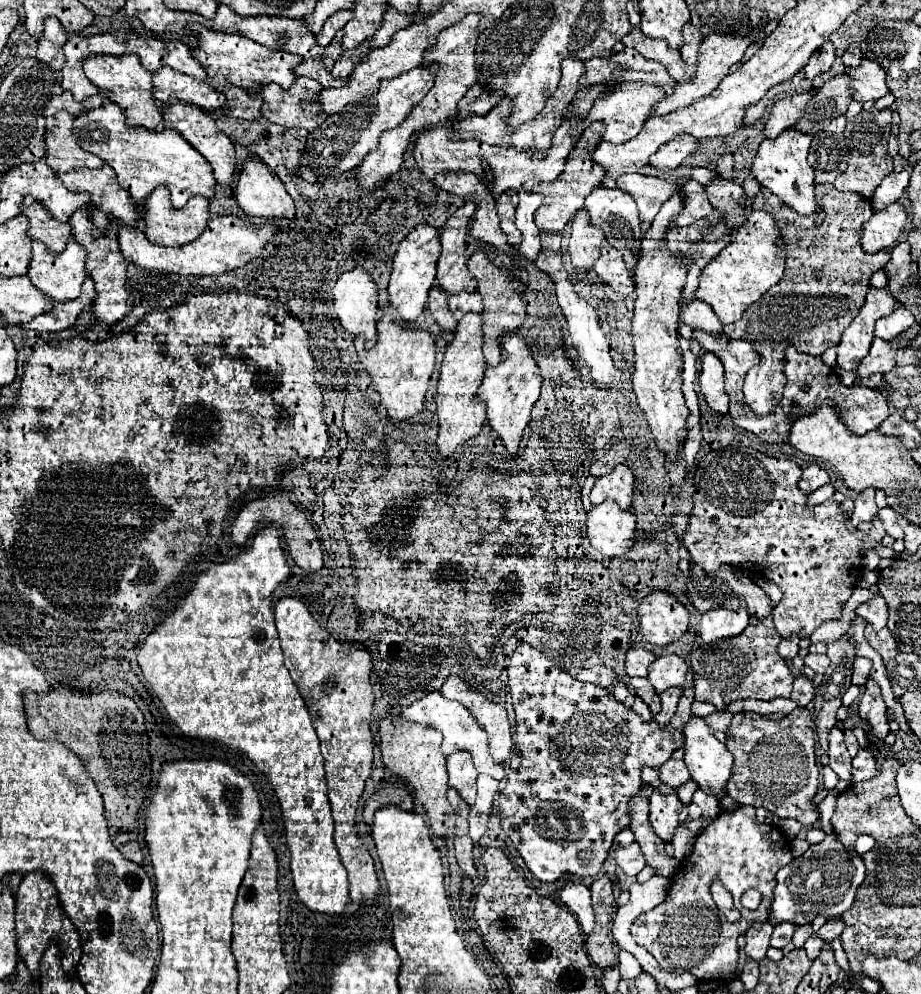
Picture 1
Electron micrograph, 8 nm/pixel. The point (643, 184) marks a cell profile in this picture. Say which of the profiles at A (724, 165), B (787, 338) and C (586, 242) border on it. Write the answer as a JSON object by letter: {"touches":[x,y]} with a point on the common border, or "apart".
{"A":"apart","B":"apart","C":"apart"}

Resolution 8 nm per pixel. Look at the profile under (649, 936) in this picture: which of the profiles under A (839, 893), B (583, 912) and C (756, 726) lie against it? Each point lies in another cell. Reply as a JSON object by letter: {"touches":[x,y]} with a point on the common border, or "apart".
{"A":{"touches":[775,881]},"B":"apart","C":{"touches":[749,804]}}

